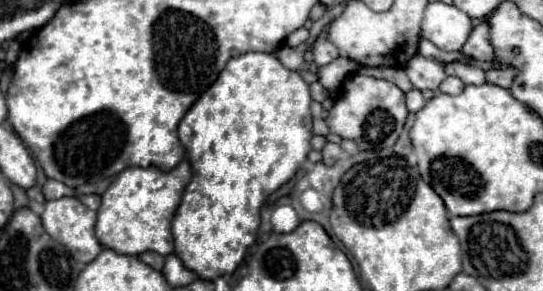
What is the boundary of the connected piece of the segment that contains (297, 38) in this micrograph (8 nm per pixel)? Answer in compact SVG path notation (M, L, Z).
M302 27L302 29L294 31L294 33L290 33L290 37L286 39L286 43L288 43L290 47L298 47L298 45L302 45L308 37L310 37L310 31L308 31L306 27Z

